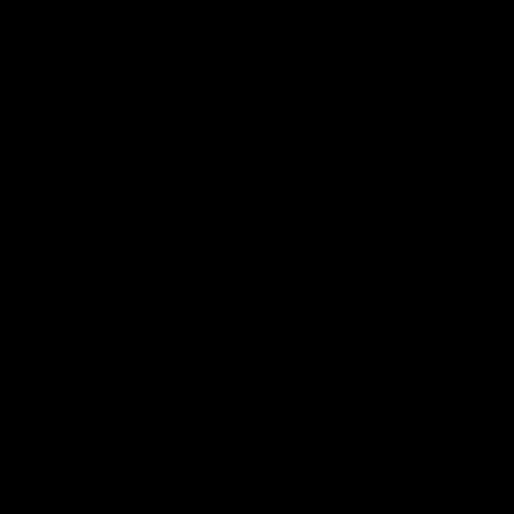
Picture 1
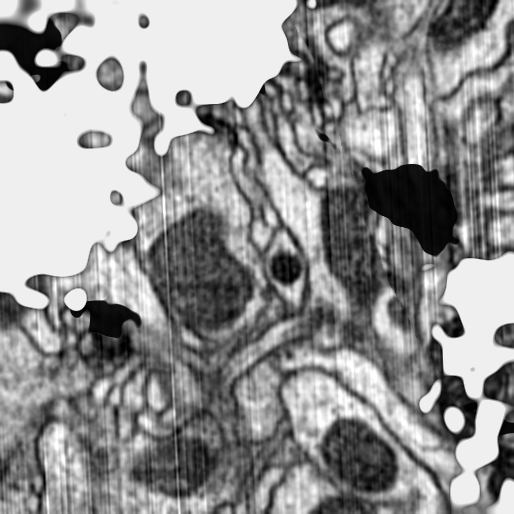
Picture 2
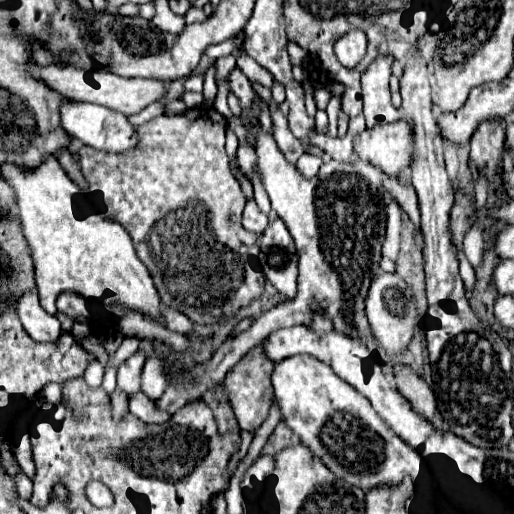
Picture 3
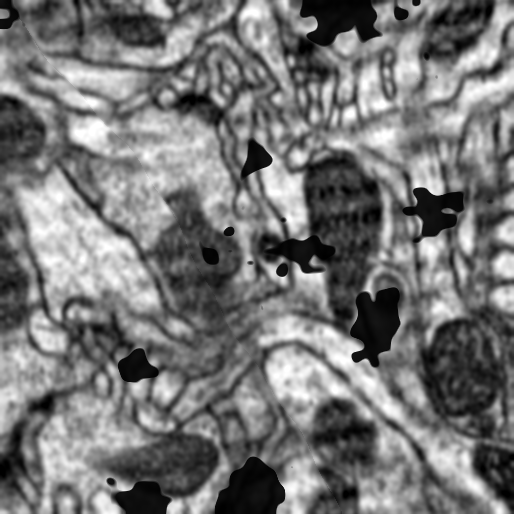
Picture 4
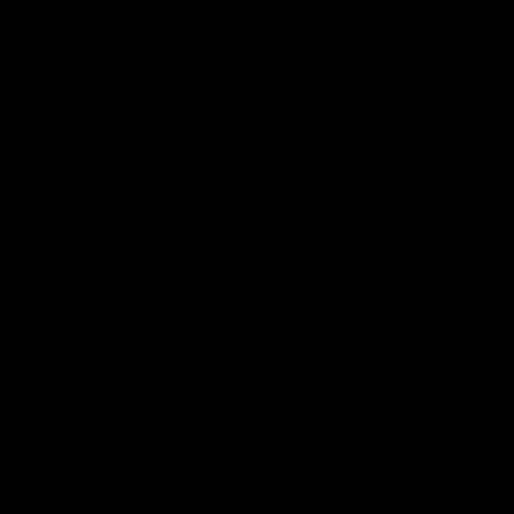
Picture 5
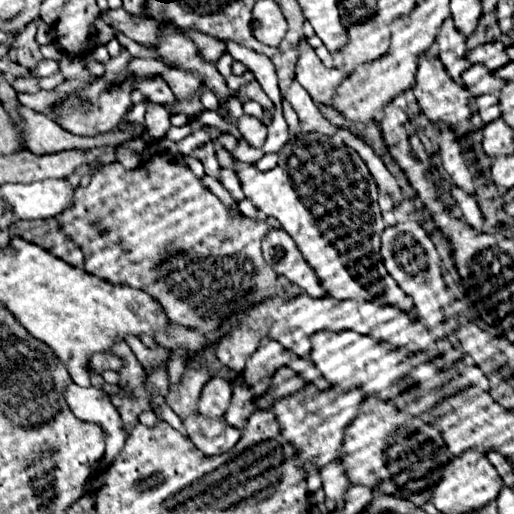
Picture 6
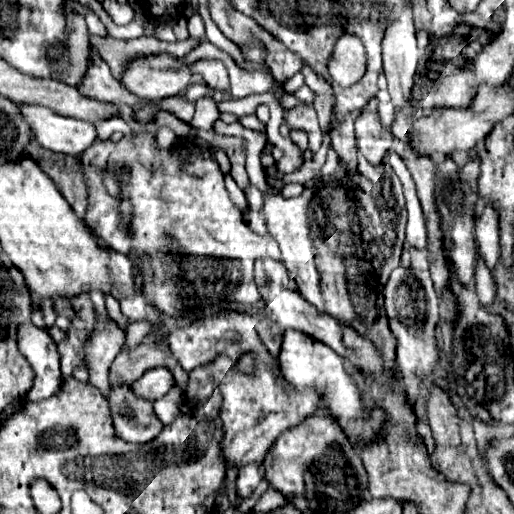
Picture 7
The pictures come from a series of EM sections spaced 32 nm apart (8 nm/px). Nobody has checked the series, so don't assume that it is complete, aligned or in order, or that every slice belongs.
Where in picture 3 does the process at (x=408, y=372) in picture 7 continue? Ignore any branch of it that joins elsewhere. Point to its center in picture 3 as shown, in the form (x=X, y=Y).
(x=392, y=311)

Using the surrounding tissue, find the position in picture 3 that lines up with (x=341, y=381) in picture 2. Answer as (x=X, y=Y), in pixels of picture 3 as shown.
(x=334, y=368)

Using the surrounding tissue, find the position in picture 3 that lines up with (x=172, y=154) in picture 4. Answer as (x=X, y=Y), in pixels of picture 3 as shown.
(x=180, y=165)

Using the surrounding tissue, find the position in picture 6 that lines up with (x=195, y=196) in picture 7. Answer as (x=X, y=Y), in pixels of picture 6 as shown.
(x=180, y=206)

